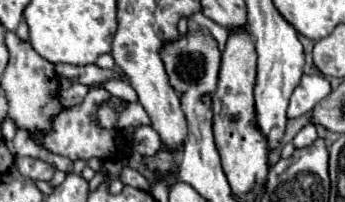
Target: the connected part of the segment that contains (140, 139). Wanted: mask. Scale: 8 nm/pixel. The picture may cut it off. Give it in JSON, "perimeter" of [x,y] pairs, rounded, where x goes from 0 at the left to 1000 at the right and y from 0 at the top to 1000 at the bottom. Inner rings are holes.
{"perimeter":[[[400,629],[388,649],[388,738],[412,767],[446,767],[464,748],[464,668],[441,629]]]}

